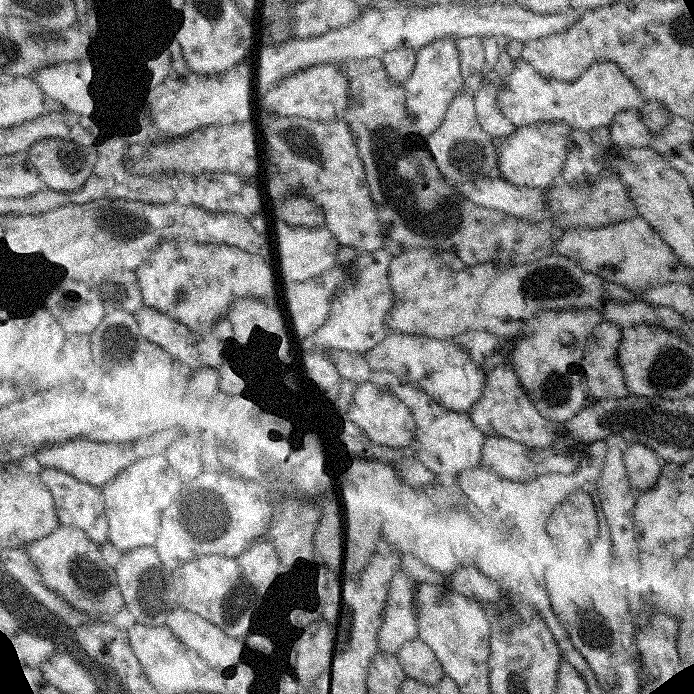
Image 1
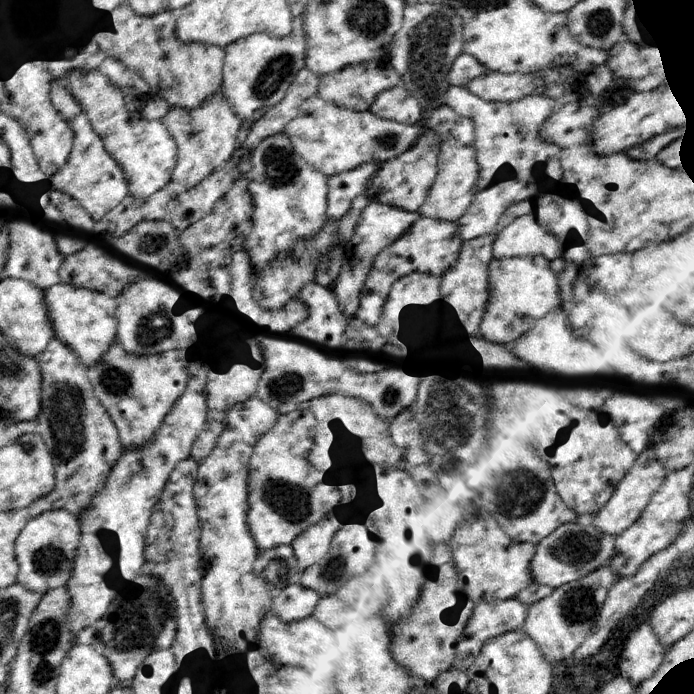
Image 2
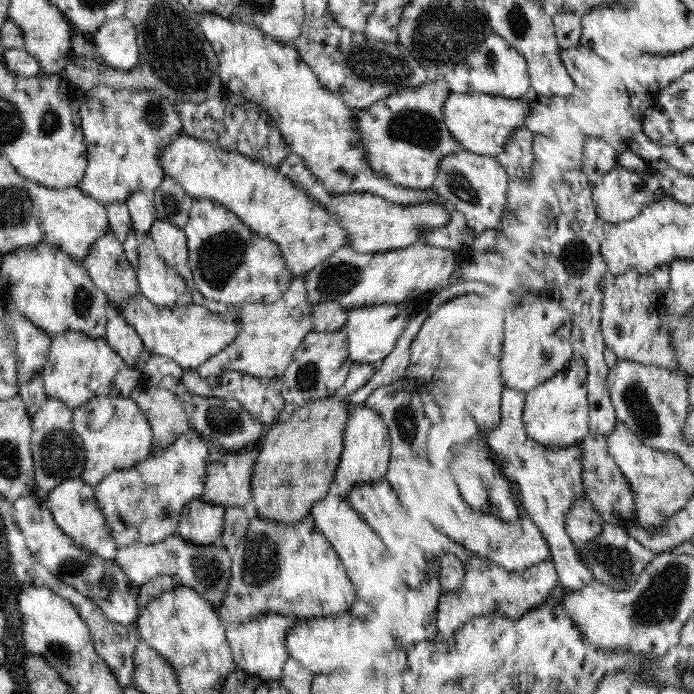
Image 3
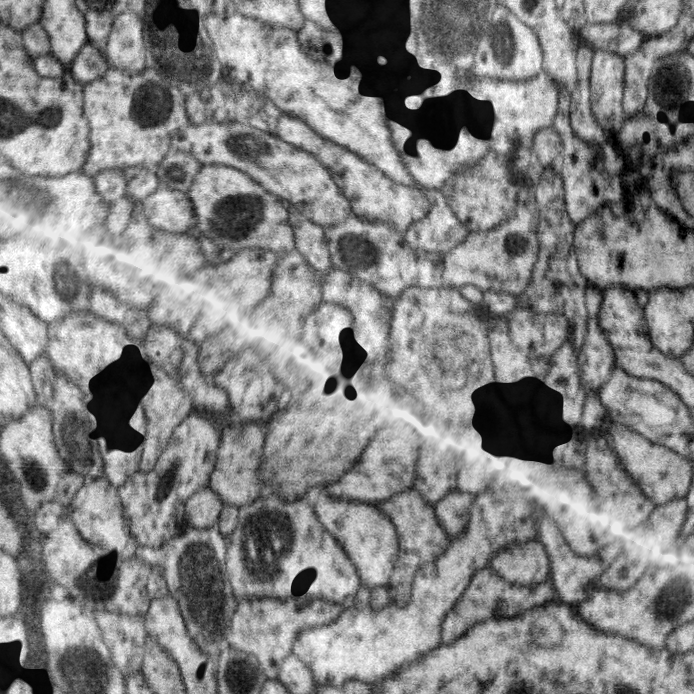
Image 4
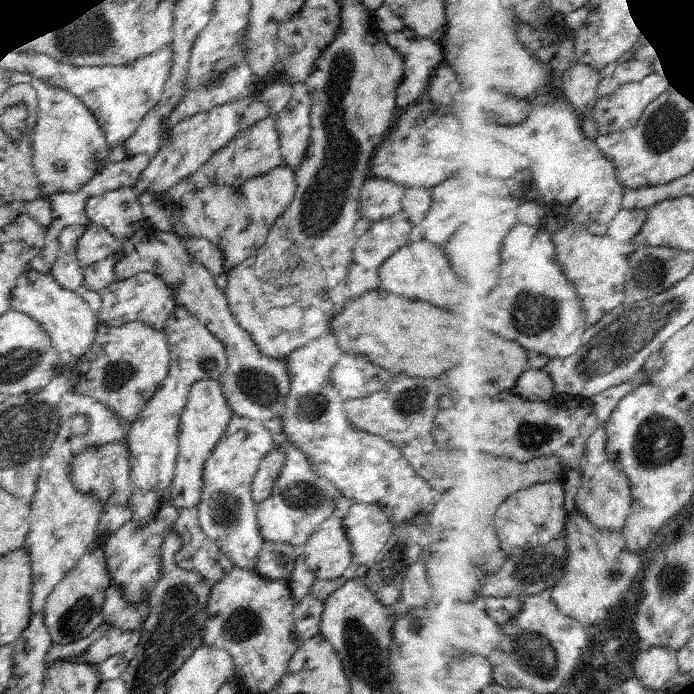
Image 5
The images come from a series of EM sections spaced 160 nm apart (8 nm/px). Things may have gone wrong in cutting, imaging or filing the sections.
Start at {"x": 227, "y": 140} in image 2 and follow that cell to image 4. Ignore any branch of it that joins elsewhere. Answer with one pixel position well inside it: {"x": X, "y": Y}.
{"x": 623, "y": 320}

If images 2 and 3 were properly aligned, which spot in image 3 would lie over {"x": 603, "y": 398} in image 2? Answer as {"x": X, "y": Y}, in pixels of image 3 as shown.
{"x": 174, "y": 545}

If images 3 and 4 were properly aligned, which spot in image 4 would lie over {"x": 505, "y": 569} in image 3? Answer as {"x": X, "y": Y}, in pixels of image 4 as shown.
{"x": 510, "y": 581}

